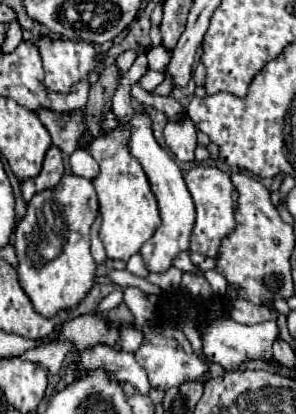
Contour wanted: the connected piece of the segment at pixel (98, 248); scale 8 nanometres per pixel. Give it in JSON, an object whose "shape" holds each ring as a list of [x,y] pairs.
{"shape":[[[97,215],[97,221],[91,227],[91,255],[93,255],[97,265],[103,265],[107,261],[107,255],[105,255],[103,243],[99,241],[99,235],[97,235],[99,233],[99,225],[101,225],[101,215]]]}

